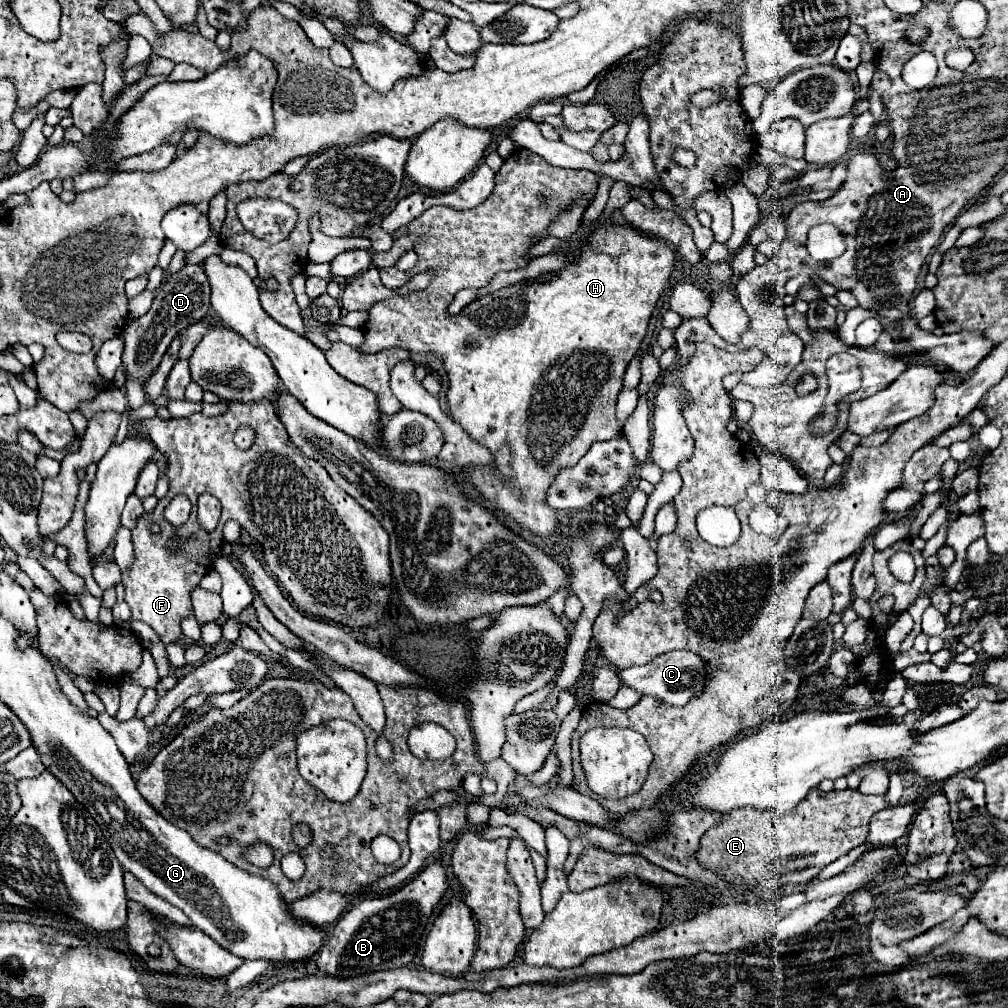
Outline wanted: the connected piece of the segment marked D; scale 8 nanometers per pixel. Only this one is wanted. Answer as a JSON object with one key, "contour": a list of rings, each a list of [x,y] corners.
{"contour":[[[186,264],[180,272],[172,274],[156,292],[152,308],[138,320],[128,320],[122,338],[124,338],[124,364],[126,376],[144,382],[158,368],[168,344],[178,336],[182,328],[188,328],[194,322],[200,322],[210,306],[210,284],[204,276],[202,264]]]}

